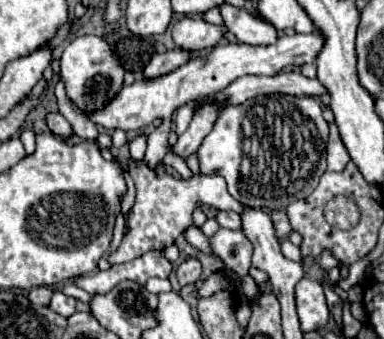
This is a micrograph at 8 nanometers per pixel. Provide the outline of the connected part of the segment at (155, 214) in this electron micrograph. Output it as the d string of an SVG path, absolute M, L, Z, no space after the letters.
M129 161L129 175L135 181L137 189L137 199L135 205L129 213L129 227L131 231L123 237L119 249L109 255L109 263L127 263L133 261L135 257L141 257L143 253L151 249L165 249L173 245L173 241L189 227L193 225L191 213L197 205L213 205L215 209L221 211L235 211L241 214L245 207L237 203L225 185L225 179L221 175L193 175L191 179L173 179L163 171L163 165L159 165L159 175L155 175L145 163L135 163Z

